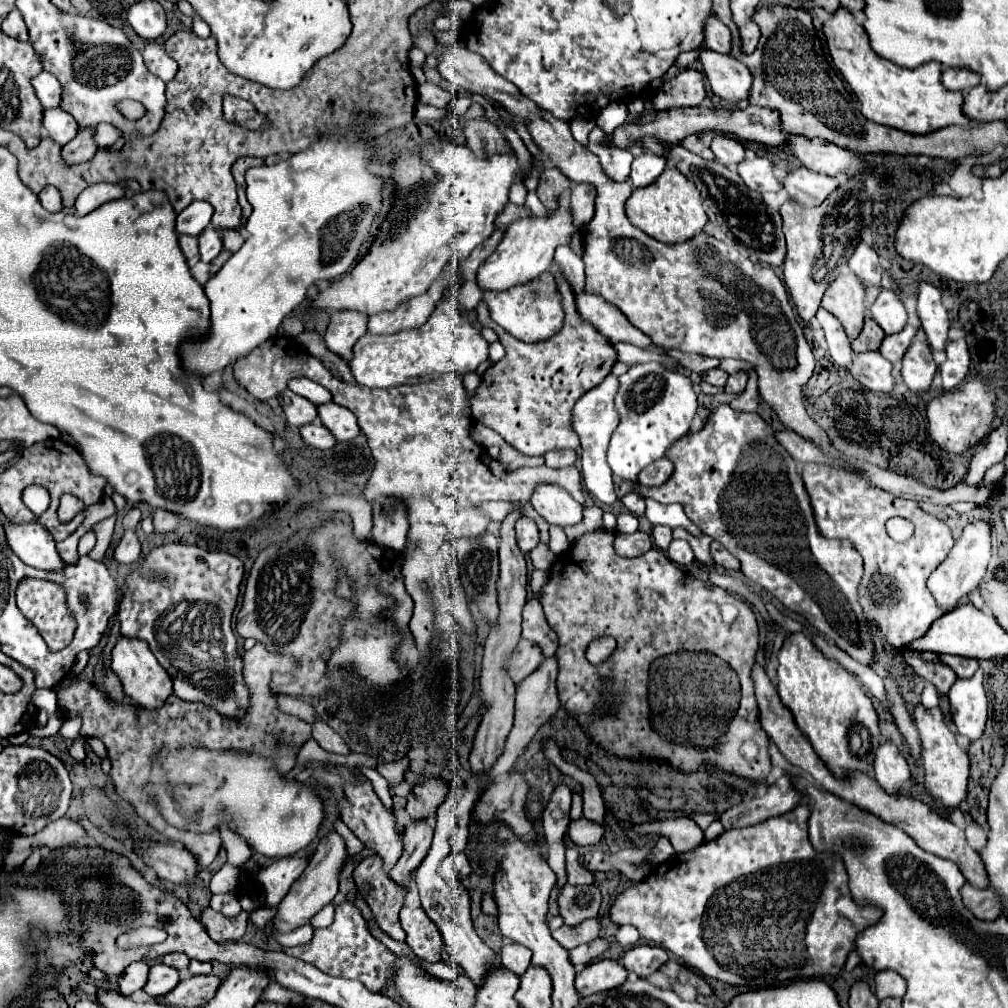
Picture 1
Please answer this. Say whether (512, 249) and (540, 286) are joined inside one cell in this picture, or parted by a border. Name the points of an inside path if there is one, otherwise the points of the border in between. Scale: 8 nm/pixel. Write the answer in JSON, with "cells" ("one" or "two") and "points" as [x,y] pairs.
{"cells":"two","points":[[481,288],[499,291],[507,290],[514,286],[525,284],[527,281],[533,280],[535,277],[541,276],[545,271],[550,270]]}

